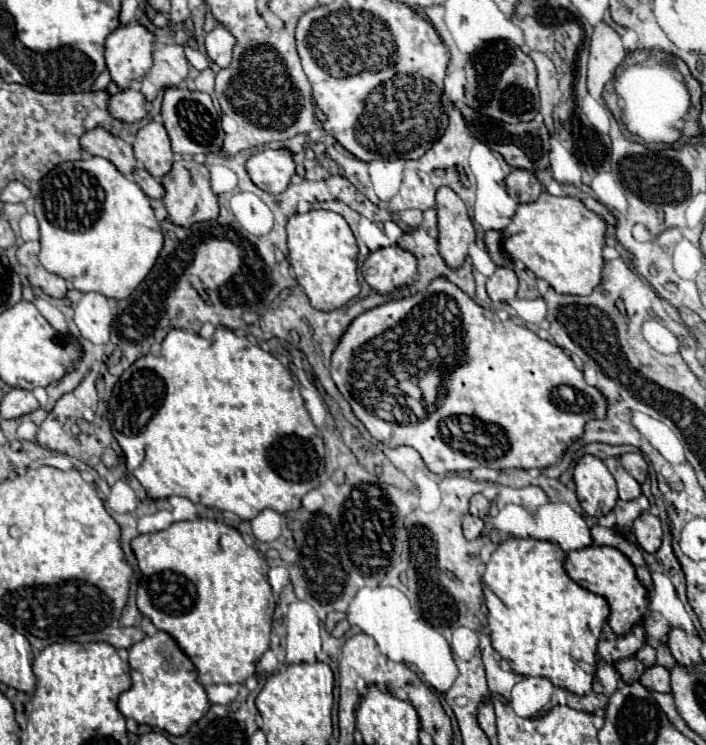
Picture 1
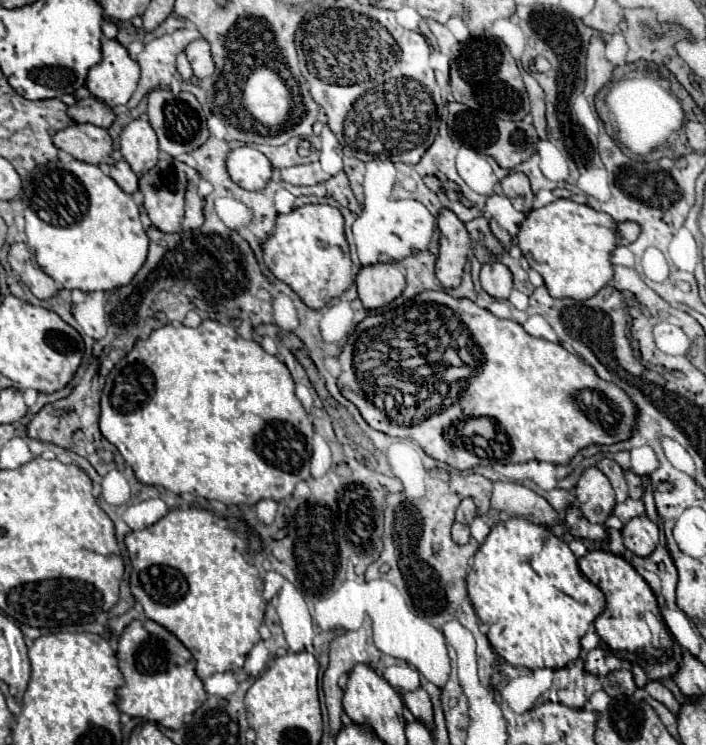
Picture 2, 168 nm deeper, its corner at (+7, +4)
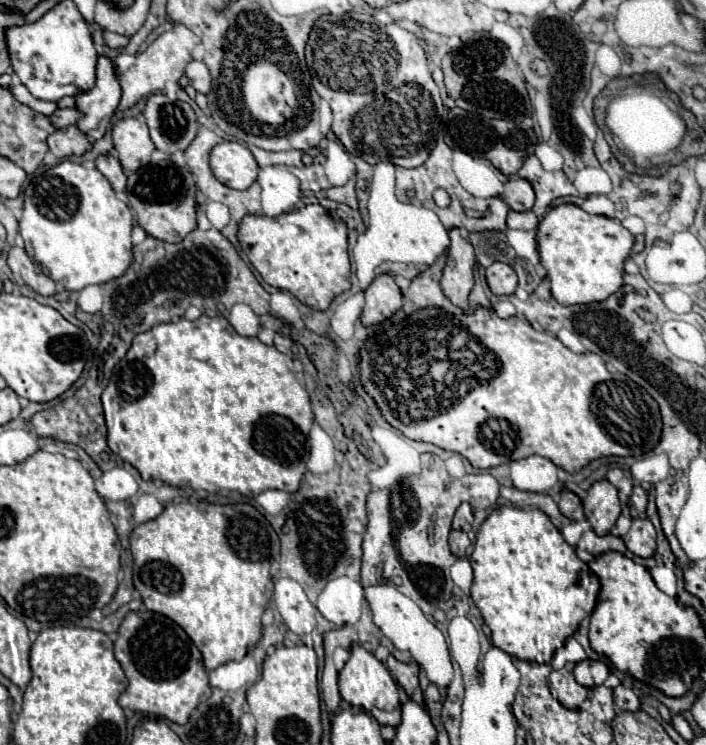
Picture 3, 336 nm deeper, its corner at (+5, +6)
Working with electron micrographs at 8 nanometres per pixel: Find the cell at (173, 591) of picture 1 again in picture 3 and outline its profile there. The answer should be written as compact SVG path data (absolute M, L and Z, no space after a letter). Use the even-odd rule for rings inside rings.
M200 500L196 504L192 502L172 502L164 508L164 512L154 518L154 520L148 520L144 524L138 524L130 536L130 549L132 556L134 556L134 586L136 590L142 594L142 600L144 600L144 606L152 612L160 612L168 618L172 618L178 626L184 628L184 632L192 638L192 642L198 646L198 650L202 652L204 656L204 668L206 670L214 670L230 660L242 660L248 652L248 648L252 648L258 640L260 640L260 634L262 634L262 614L264 614L264 608L266 604L270 602L270 592L268 592L268 582L272 580L270 576L270 566L272 566L272 560L280 554L280 540L278 540L278 534L274 532L274 528L268 524L268 520L248 502L238 502L238 504L210 504L206 500Z

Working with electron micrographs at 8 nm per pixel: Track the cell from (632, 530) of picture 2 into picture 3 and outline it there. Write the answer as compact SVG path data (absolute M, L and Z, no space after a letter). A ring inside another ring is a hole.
M634 518L632 528L624 536L626 548L640 556L640 558L650 558L656 552L656 530L648 518Z

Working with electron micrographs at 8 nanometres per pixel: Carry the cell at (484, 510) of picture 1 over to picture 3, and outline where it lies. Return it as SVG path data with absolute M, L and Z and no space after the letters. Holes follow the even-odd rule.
M460 504L458 506L458 510L456 510L456 514L454 514L454 522L452 522L452 528L454 530L462 530L462 532L470 532L470 528L472 528L472 520L474 520L474 516L472 516L472 508L470 508L470 504Z

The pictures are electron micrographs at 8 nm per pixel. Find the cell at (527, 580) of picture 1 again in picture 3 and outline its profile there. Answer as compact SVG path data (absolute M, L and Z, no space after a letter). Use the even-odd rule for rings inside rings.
M500 506L500 508L496 508L496 510L492 510L490 516L482 522L482 526L480 526L478 532L476 532L476 544L474 544L470 562L472 562L472 570L474 570L474 584L472 584L472 588L470 588L470 596L472 596L474 604L478 606L478 610L480 610L482 618L484 618L486 626L492 630L492 644L494 644L496 648L508 652L510 656L518 658L518 660L550 662L552 654L554 654L560 646L564 646L566 638L570 638L570 636L576 632L578 624L580 624L586 616L590 616L590 612L592 612L594 606L596 606L596 598L598 598L598 592L600 592L598 580L590 574L588 566L576 556L574 548L562 538L560 530L558 530L558 528L550 522L550 518L548 518L544 512L540 512L540 510L524 510L524 508L514 508L514 506Z

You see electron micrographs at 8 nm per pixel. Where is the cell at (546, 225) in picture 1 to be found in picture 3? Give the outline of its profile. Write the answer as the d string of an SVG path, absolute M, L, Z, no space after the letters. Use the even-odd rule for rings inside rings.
M574 204L552 208L538 226L540 262L548 272L552 296L564 304L602 302L622 288L624 260L630 256L634 236L616 220L592 216Z

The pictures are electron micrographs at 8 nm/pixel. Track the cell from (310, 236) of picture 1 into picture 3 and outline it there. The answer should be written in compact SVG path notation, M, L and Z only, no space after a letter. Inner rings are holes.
M310 204L274 218L248 214L240 220L236 236L242 252L264 282L294 294L312 310L328 310L336 296L350 290L346 224L320 204Z

